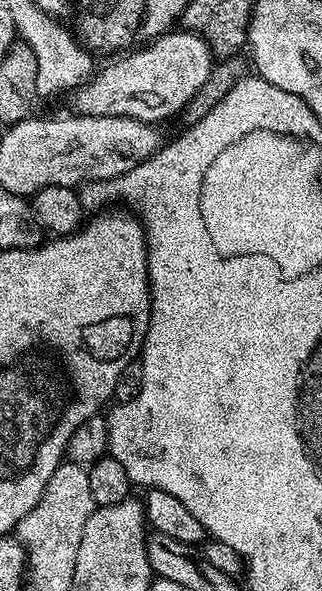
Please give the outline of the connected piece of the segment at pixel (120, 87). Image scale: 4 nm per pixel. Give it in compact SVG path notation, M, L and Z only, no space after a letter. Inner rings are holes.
M172 29L152 39L140 51L132 50L128 59L119 59L104 71L96 70L74 92L74 110L93 117L133 117L156 125L186 108L188 101L211 76L213 52L200 35L186 29Z

